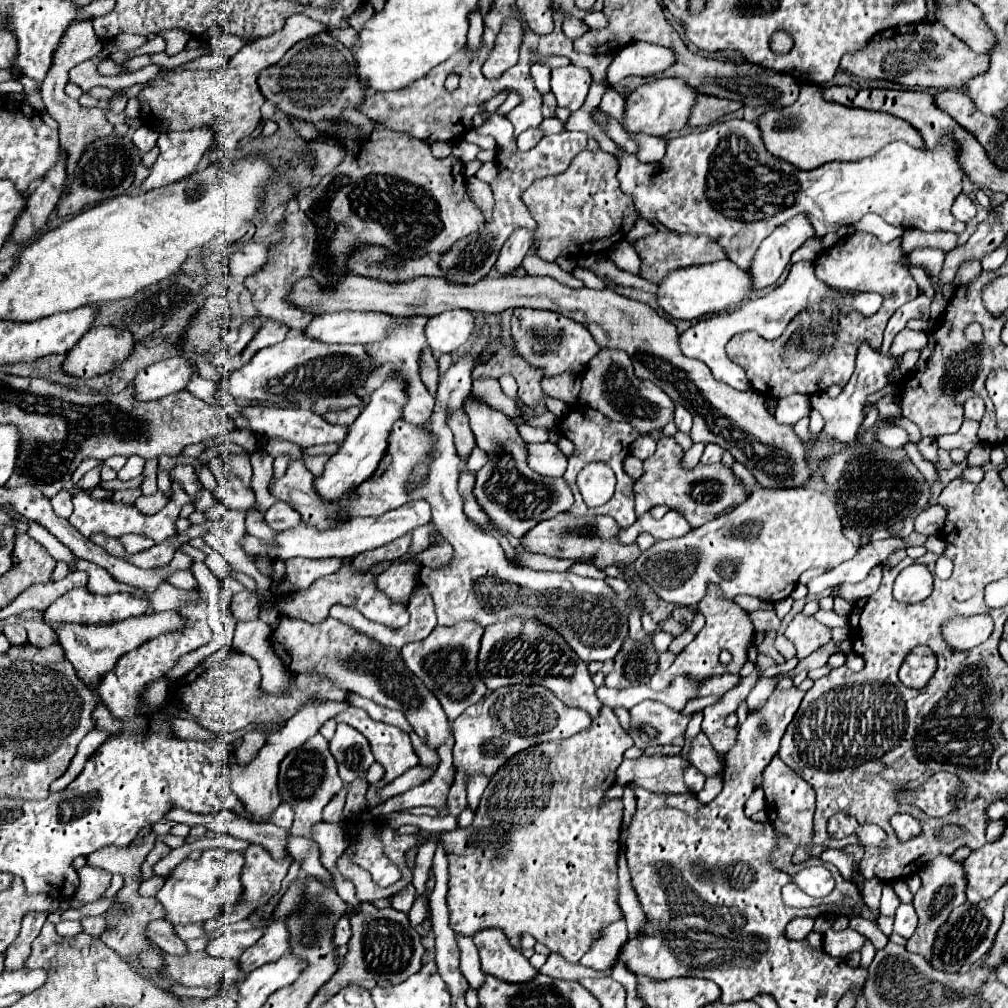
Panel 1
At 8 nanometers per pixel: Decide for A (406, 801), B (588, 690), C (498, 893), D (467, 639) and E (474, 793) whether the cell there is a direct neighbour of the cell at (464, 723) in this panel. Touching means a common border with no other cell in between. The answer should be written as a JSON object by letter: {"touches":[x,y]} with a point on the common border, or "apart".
{"A":{"touches":[453,777]},"B":{"touches":[550,691]},"C":{"touches":[537,745]},"D":{"touches":[470,705]},"E":{"touches":[467,783]}}

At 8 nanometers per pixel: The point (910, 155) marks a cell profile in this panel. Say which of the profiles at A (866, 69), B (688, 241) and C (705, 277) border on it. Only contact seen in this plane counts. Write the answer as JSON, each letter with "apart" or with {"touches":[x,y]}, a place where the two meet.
{"A":"apart","B":{"touches":[706,235]},"C":{"touches":[736,264]}}

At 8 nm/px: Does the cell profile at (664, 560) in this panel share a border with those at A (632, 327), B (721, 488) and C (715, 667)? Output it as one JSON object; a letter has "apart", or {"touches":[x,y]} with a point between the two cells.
{"A":{"touches":[779,486]},"B":{"touches":[720,514]},"C":{"touches":[719,586]}}

